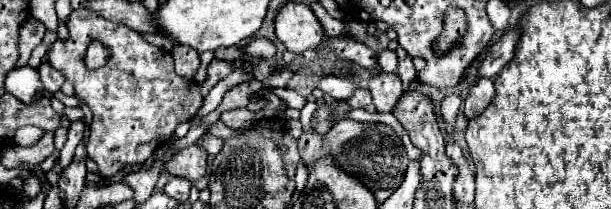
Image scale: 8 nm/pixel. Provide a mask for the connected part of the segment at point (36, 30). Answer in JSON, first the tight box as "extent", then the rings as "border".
{"extent":[16,17,46,67],"border":[[[30,17],[30,19],[22,25],[22,29],[20,29],[20,39],[18,39],[20,59],[18,59],[16,67],[22,67],[22,65],[26,65],[26,63],[28,63],[32,49],[42,41],[44,33],[46,33],[44,23],[42,23],[42,21],[38,21],[38,19],[34,19],[34,17]]]}

